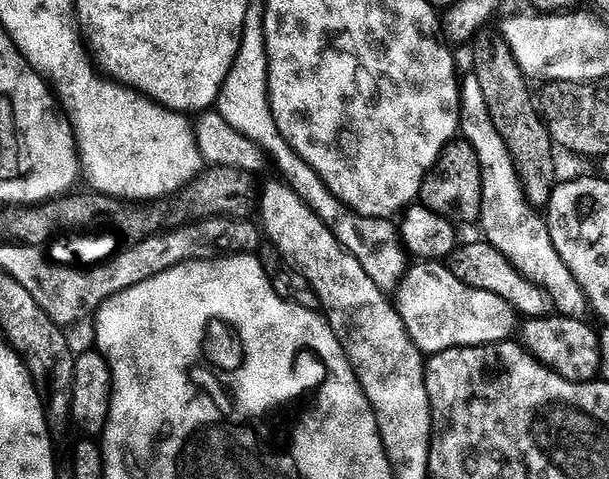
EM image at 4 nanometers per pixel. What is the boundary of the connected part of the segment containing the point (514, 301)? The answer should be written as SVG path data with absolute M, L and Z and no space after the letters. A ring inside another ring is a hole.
M473 70L468 71L466 77L462 77L460 95L460 133L477 152L481 164L482 212L479 222L486 234L484 237L504 254L510 267L514 271L517 270L524 279L518 284L518 290L509 296L511 306L521 314L527 314L526 316L542 317L557 313L569 318L584 317L589 310L588 300L571 269L565 265L557 252L548 221L544 215L542 218L542 213L528 201L508 146L501 139L501 134L497 132L496 125L489 116L481 80L478 80ZM530 289L536 289L535 303L529 303Z

